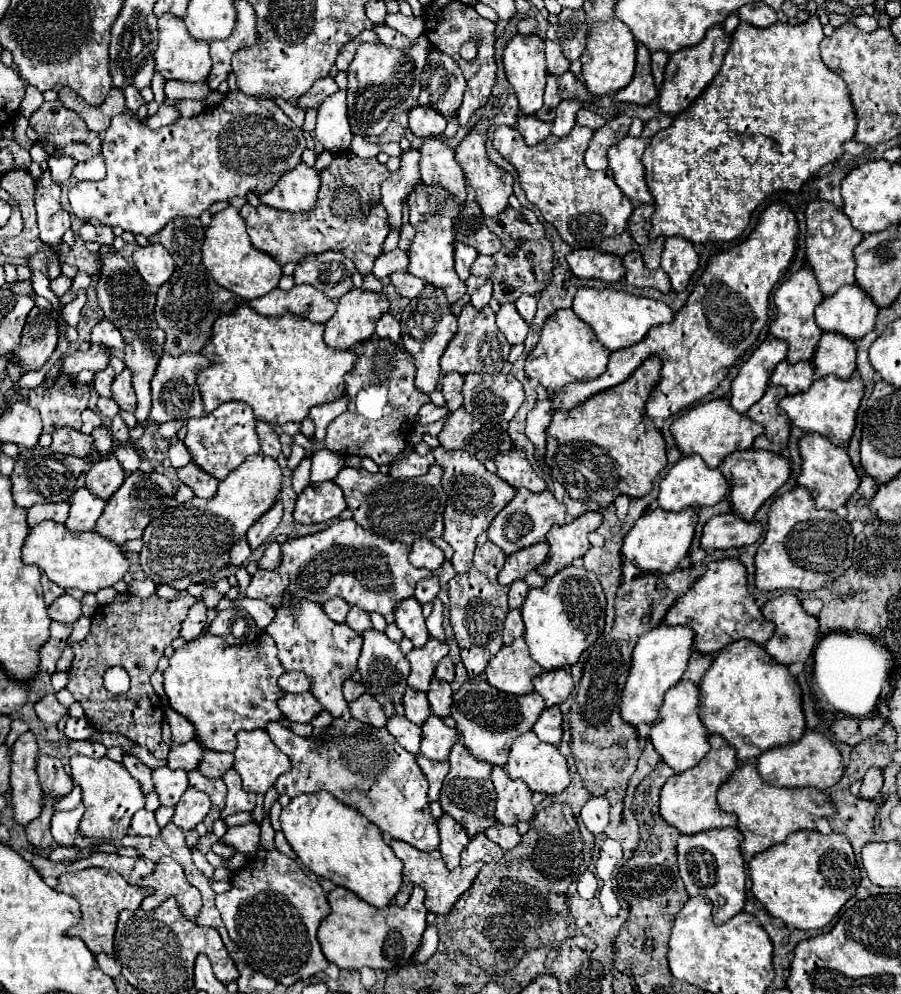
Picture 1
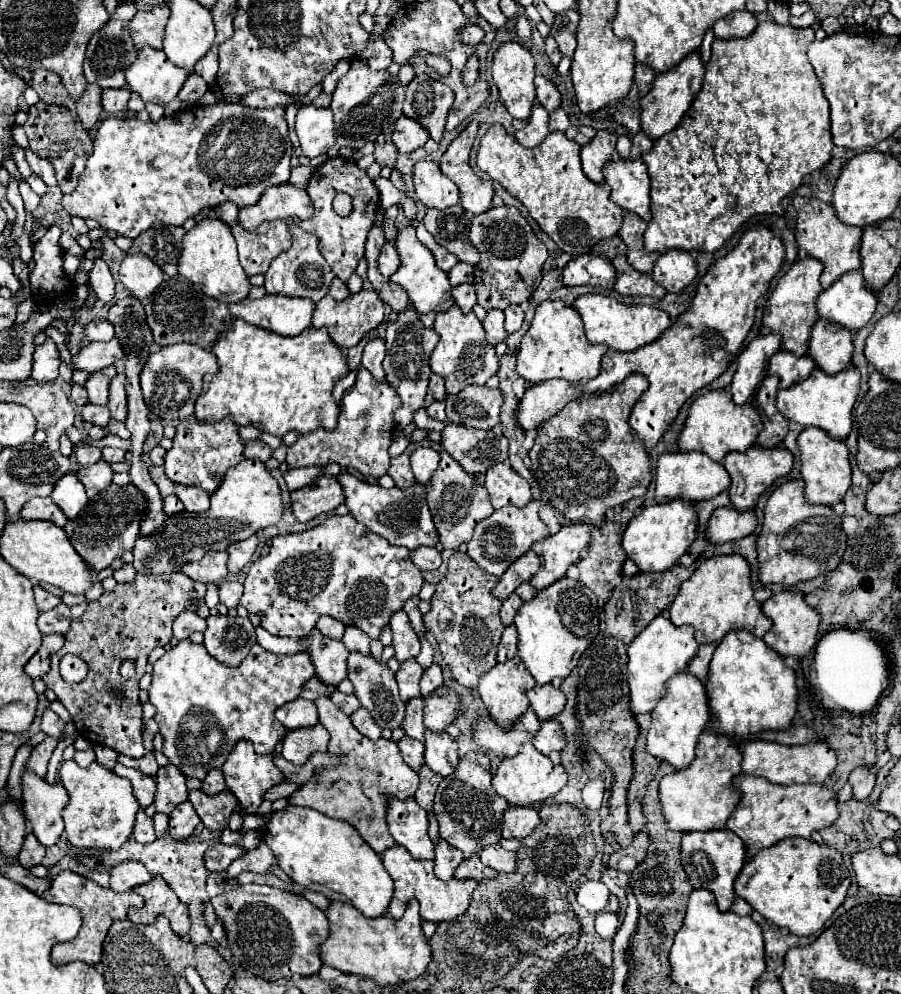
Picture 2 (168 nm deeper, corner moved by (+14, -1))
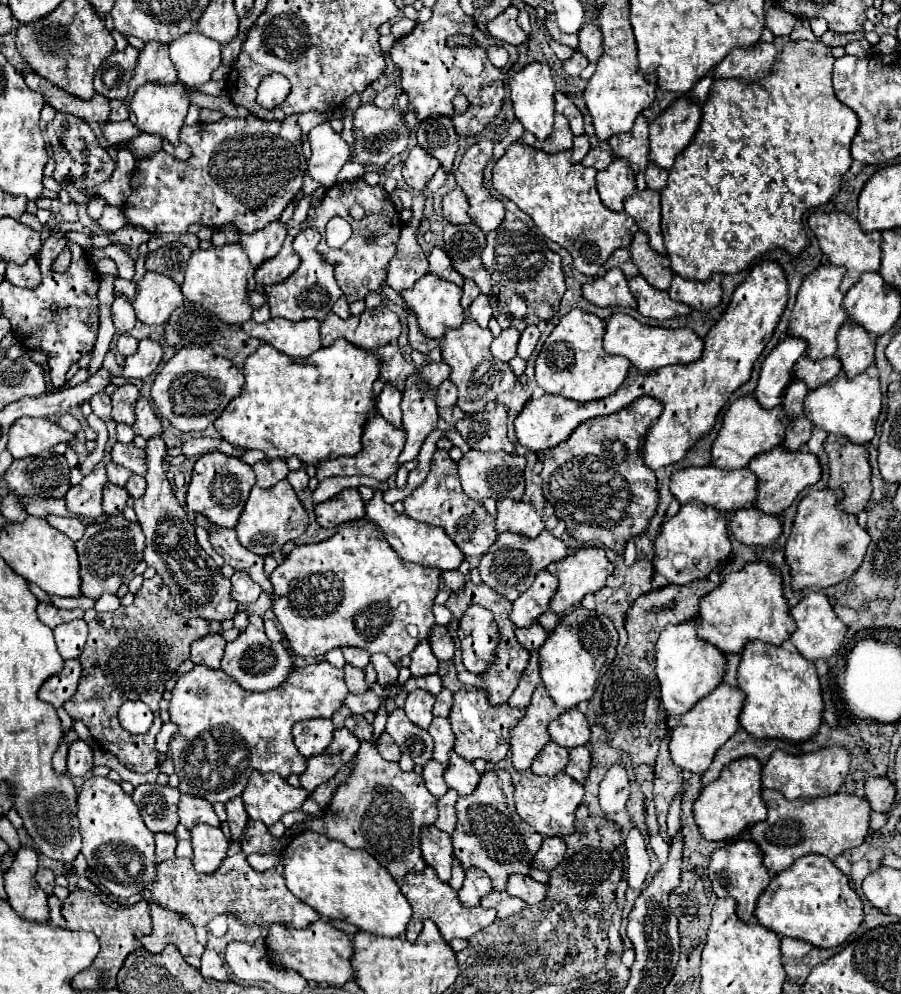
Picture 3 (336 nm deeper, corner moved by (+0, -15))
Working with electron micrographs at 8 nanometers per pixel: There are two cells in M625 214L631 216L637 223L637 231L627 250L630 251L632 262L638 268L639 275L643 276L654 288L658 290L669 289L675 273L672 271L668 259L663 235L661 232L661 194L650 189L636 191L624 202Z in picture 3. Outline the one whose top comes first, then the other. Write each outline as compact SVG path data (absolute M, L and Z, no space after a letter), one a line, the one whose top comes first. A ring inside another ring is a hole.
M650 189L636 191L624 202L625 214L645 232L649 244L658 254L667 255L661 232L661 194Z
M639 228L634 233L633 240L627 250L630 251L632 262L643 276L658 290L669 289L675 273L672 271L667 255L658 254L650 247L648 236Z

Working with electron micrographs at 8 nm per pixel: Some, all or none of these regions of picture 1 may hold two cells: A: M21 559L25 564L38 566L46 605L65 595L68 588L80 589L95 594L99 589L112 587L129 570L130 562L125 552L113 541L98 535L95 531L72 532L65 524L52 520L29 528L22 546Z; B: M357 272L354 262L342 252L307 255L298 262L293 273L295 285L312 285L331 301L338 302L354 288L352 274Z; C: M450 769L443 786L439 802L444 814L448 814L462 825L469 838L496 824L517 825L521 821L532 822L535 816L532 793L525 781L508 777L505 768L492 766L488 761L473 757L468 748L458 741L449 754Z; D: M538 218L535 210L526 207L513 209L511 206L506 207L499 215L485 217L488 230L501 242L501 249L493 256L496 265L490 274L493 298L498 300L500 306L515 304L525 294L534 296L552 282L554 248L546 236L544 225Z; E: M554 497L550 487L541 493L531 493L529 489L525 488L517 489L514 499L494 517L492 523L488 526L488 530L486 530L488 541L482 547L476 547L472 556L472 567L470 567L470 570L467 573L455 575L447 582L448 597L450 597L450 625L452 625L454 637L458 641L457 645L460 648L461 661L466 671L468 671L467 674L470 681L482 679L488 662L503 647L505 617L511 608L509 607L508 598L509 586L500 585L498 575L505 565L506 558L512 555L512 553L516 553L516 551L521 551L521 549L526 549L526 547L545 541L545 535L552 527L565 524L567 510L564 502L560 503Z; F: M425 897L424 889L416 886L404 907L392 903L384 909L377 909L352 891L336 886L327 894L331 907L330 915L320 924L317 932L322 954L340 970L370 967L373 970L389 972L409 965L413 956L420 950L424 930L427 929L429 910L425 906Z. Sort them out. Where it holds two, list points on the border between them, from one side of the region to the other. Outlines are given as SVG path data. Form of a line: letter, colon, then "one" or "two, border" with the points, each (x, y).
A: two, border (43, 575), (45, 574), (64, 590)
B: one
C: two, border (493, 766), (490, 777), (496, 794), (494, 813), (499, 823)
D: one
E: two, border (488, 540), (499, 548), (505, 558)
F: one

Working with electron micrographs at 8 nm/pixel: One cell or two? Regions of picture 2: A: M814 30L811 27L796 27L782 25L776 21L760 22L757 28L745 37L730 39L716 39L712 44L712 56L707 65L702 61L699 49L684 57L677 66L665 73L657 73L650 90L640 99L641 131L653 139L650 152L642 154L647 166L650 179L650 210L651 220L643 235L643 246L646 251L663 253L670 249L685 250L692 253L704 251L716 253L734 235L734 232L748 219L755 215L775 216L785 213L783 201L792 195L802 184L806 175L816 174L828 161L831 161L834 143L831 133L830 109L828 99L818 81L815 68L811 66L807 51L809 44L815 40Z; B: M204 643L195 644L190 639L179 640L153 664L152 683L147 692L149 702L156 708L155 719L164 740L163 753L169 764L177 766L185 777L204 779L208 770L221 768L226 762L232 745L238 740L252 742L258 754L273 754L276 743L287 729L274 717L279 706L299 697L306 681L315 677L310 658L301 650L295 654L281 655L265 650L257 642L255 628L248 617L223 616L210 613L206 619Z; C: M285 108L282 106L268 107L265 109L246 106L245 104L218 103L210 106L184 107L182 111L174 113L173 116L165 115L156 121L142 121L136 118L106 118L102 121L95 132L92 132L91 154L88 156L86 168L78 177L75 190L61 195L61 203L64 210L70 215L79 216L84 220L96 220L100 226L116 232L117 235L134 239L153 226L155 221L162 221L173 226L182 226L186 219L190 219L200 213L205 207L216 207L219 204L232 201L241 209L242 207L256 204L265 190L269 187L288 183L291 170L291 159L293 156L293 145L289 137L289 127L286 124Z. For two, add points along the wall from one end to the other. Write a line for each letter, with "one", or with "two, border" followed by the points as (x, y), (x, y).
A: two, border (706, 65), (701, 88), (679, 122), (654, 141)
B: two, border (256, 642), (235, 665), (219, 661), (205, 649), (203, 644)
C: one

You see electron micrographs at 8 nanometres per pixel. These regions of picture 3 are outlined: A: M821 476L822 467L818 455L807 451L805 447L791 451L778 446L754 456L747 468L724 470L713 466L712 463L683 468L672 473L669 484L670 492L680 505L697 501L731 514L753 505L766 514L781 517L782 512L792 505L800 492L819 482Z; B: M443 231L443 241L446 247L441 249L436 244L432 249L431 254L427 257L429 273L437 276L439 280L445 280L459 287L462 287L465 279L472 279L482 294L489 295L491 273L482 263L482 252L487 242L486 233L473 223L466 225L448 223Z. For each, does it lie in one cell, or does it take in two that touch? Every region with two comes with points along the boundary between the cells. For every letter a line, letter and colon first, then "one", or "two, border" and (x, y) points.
A: two, border (747, 468), (753, 473), (757, 481), (753, 505)
B: two, border (444, 249), (451, 266), (464, 279)

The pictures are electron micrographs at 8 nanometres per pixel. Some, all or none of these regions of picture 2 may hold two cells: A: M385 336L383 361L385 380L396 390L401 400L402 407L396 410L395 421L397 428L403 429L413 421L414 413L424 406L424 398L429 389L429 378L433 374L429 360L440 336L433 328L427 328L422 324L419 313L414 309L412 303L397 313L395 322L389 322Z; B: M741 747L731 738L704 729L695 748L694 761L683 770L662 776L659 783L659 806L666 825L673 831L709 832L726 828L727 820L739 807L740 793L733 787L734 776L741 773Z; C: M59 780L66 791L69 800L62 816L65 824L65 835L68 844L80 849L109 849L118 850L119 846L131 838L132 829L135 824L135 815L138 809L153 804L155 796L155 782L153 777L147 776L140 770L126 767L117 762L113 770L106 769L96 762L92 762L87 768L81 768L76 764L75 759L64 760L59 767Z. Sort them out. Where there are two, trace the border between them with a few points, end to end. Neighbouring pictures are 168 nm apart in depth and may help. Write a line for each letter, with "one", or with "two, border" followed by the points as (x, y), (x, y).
A: one
B: one
C: two, border (112, 771), (129, 781), (132, 786), (133, 795), (140, 808)

